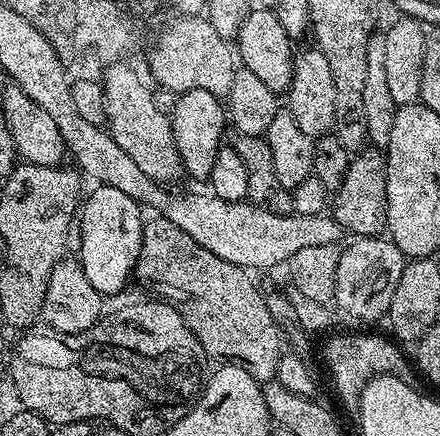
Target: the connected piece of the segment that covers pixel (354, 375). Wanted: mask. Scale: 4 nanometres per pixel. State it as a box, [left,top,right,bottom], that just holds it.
[324,332,416,414]

